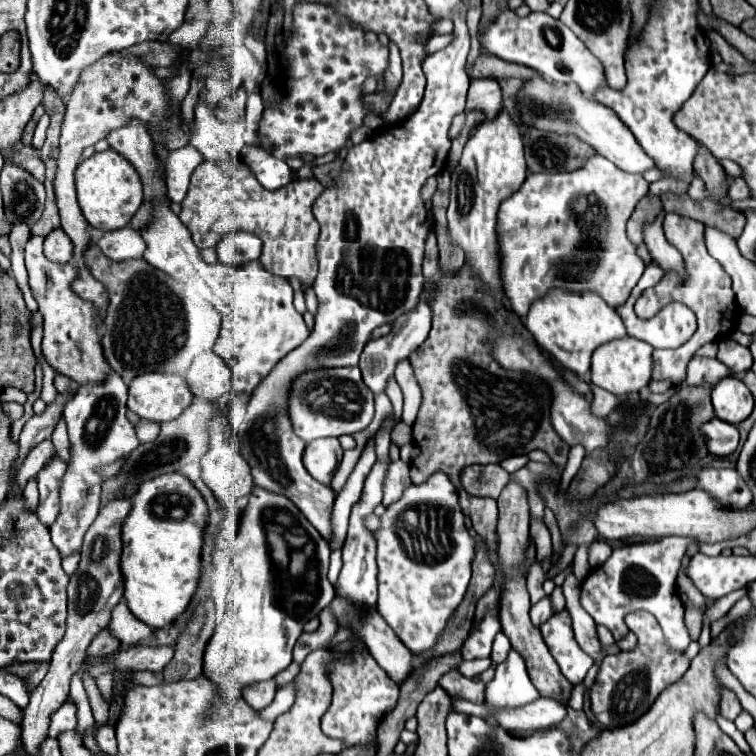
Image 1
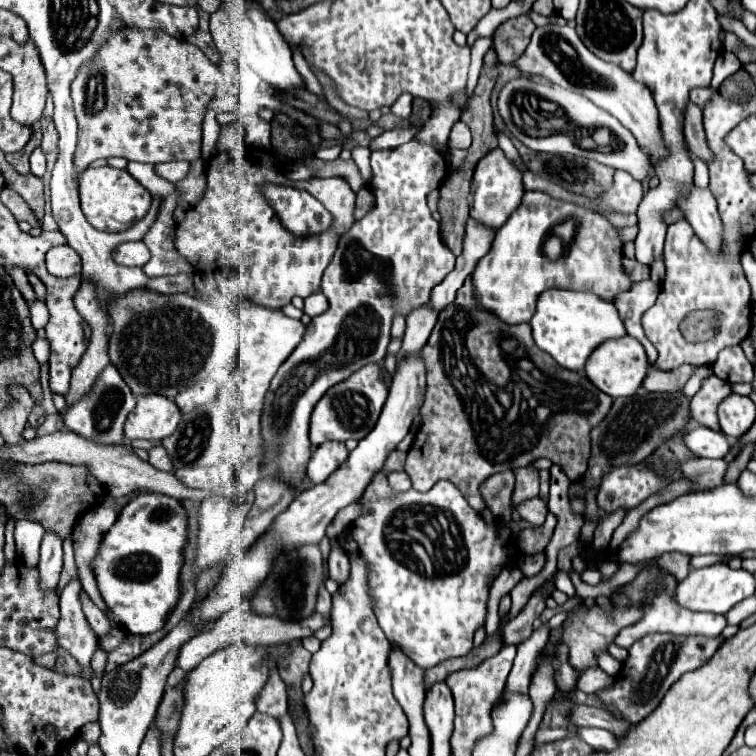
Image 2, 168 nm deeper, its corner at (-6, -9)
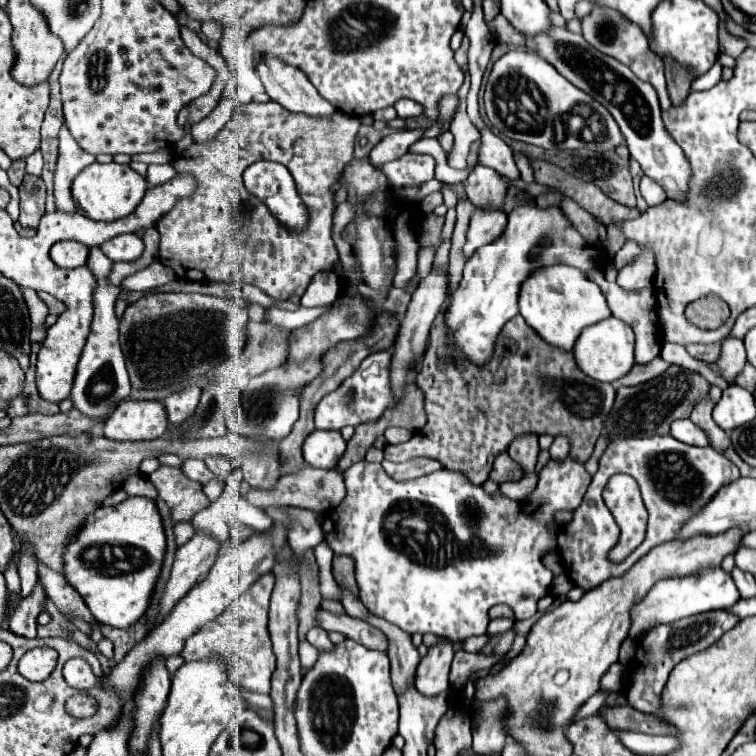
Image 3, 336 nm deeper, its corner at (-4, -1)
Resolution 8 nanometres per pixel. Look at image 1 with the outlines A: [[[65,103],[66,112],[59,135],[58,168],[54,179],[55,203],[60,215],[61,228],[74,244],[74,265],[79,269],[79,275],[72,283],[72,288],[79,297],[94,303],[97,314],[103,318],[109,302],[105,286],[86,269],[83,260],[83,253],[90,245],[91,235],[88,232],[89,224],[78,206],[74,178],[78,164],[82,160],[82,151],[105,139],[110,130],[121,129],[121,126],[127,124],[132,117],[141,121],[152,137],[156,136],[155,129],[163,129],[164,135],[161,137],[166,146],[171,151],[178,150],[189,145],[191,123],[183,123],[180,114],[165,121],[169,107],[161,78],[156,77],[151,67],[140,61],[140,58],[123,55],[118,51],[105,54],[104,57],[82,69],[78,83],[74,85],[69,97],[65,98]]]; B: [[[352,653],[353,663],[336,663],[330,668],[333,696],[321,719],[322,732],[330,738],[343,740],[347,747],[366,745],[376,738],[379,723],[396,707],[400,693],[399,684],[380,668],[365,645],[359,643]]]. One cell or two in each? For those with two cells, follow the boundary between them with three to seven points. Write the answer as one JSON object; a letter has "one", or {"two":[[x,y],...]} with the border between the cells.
{"A":"one","B":"one"}

